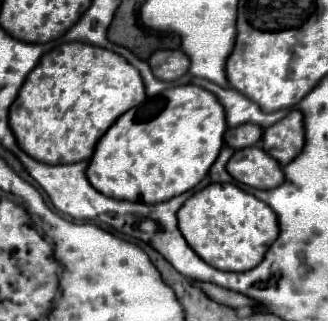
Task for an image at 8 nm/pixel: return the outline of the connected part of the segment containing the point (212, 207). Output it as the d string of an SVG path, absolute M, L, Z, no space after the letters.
M210 183L194 193L178 211L178 229L192 251L222 271L254 269L280 233L276 213L264 201L244 193L232 183Z

